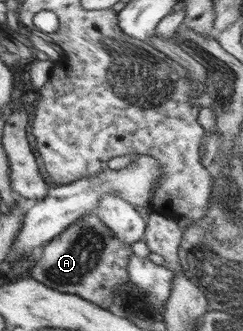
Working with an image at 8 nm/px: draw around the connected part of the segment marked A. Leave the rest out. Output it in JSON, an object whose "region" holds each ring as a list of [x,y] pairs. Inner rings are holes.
{"region":[[[94,212],[81,216],[67,230],[54,237],[36,254],[36,263],[31,275],[41,279],[39,283],[51,287],[55,291],[67,292],[93,301],[101,307],[111,307],[111,293],[118,293],[130,279],[127,271],[129,257],[133,249],[129,242],[123,242],[115,236],[115,232],[103,223]],[[97,295],[97,299],[95,299]]]}

